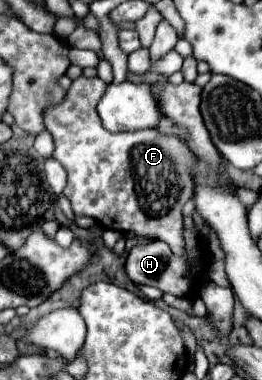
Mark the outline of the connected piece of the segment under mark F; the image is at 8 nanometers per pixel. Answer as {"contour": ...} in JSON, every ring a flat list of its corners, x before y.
{"contour":[[81,75,71,83,59,105,45,109,45,129,55,139,53,157,67,171,63,195,69,199,75,215,91,217,105,229,133,231,143,239,165,241,173,253,185,255,181,209,193,197,189,169,193,155,179,139,165,137,153,129,109,133,97,113,97,103,105,89,107,83,99,77,89,79]]}

